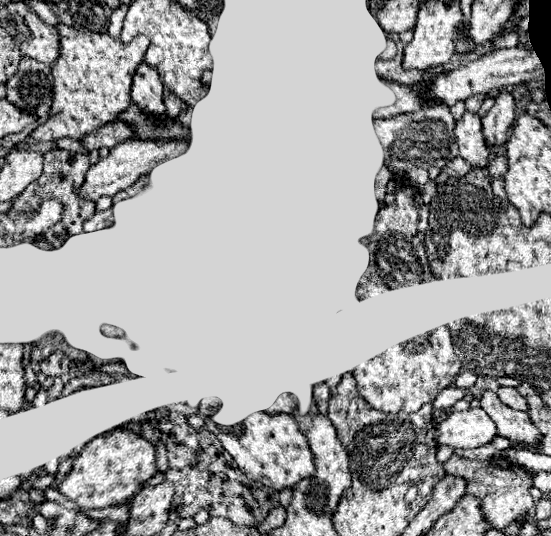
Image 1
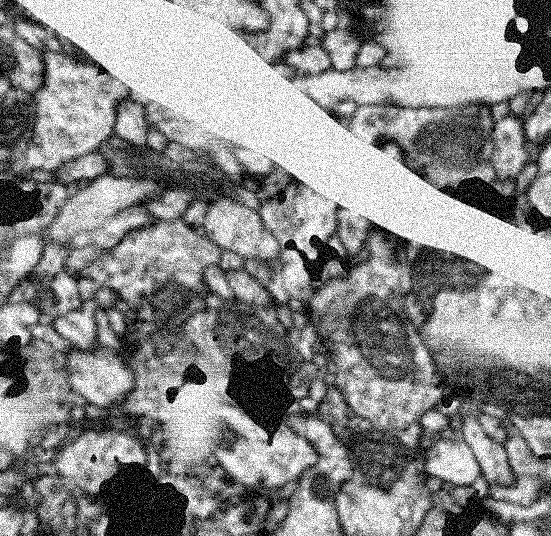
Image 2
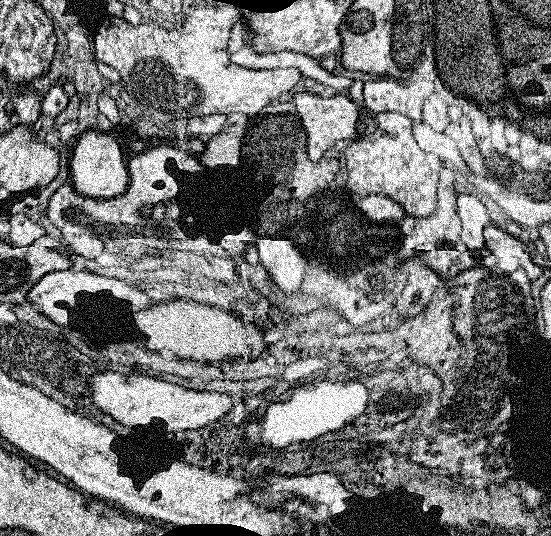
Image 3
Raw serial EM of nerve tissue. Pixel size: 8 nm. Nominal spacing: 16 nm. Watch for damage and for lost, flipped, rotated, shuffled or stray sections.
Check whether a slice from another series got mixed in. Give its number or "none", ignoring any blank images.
3

